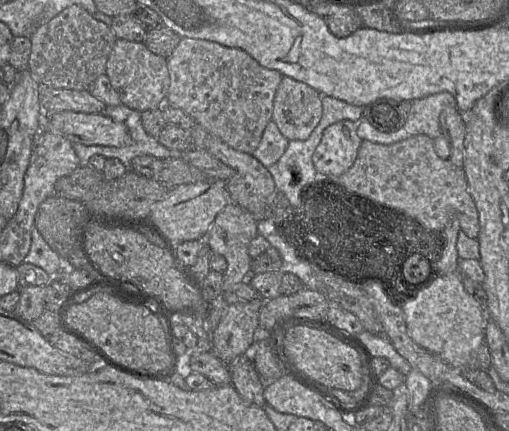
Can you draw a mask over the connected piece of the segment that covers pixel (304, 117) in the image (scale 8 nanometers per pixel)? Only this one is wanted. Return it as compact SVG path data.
M283 76L277 88L272 121L288 140L306 140L322 118L321 94L309 85Z

